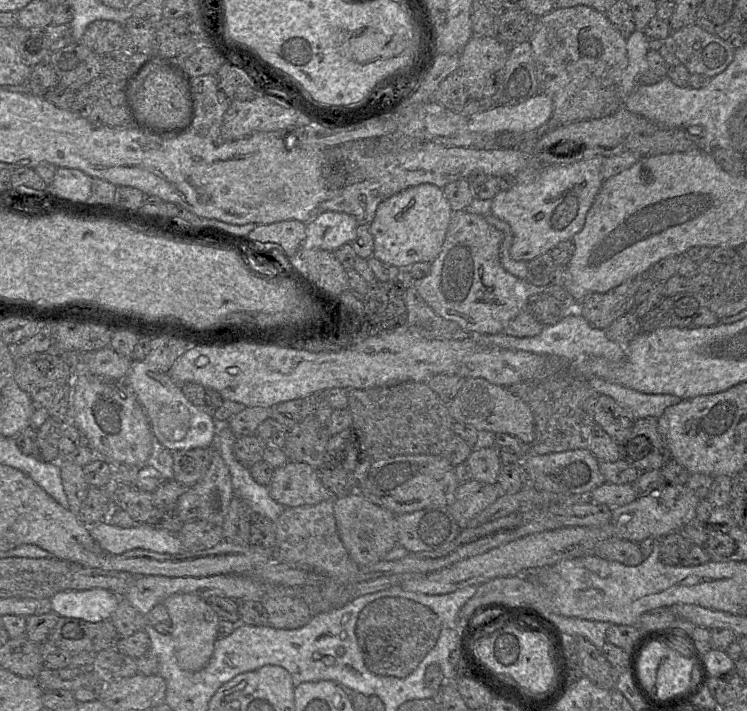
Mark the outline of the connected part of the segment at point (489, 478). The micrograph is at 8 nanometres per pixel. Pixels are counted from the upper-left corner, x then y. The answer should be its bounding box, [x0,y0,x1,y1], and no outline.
[466,446,503,484]

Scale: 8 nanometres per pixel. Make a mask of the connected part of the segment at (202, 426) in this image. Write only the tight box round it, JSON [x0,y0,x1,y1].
[124,360,218,451]

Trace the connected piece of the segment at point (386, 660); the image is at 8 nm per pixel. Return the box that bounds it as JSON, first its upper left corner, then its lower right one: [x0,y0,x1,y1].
[355,597,443,678]

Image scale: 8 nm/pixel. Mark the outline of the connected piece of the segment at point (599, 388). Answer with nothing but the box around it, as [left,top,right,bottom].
[588,376,682,418]

